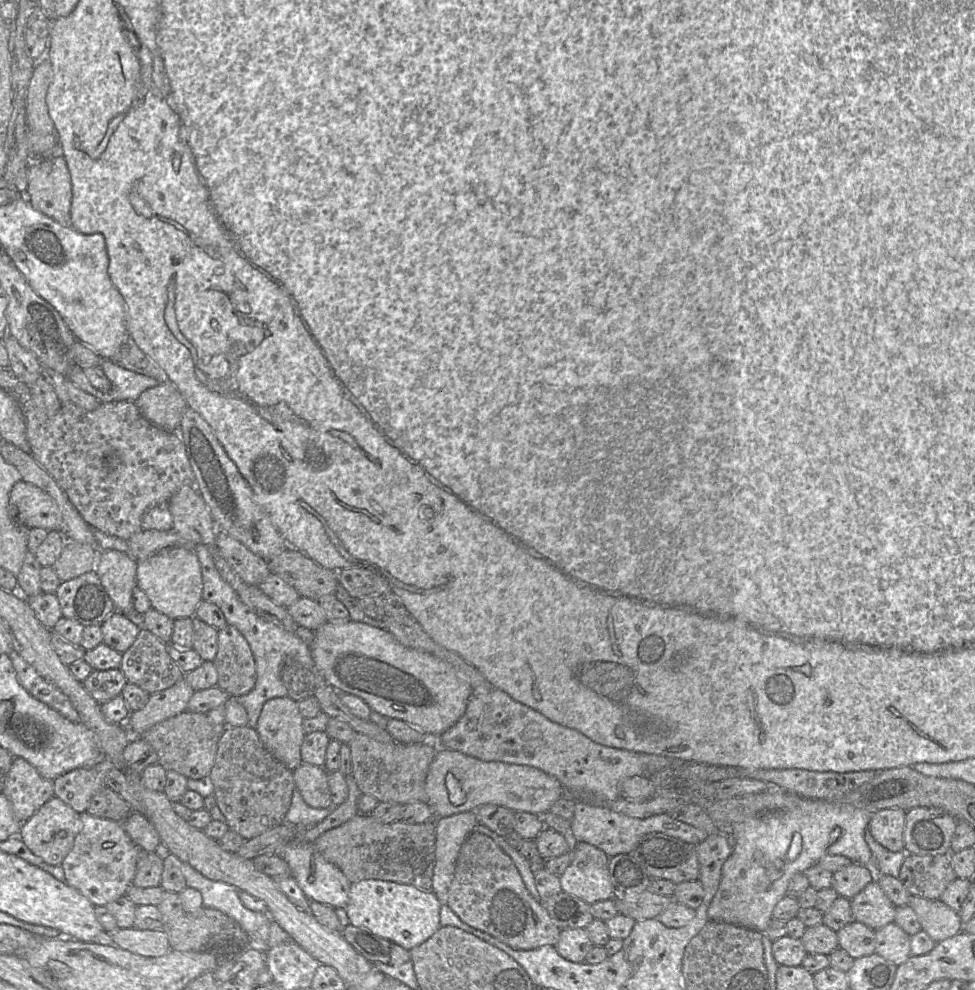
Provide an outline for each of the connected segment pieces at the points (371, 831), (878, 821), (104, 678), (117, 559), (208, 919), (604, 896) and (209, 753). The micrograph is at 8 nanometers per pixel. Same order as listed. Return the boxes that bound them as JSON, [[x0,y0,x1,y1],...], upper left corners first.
[[312,813,435,892],[868,808,905,852],[83,668,127,703],[95,550,138,611],[157,891,249,963],[560,841,612,904],[139,710,228,779]]

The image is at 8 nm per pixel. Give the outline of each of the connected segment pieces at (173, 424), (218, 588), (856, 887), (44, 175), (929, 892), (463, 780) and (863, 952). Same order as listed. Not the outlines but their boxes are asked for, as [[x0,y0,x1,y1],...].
[[134,381,188,432],[193,544,314,728],[832,863,876,900],[26,157,71,227],[898,854,957,899],[425,747,566,817],[837,921,875,959]]

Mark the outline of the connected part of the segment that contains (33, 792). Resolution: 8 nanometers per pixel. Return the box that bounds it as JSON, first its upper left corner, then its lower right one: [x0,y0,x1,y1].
[1,757,54,822]

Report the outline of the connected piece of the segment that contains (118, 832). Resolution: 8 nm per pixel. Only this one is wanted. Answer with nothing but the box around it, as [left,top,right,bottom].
[61,811,140,907]

